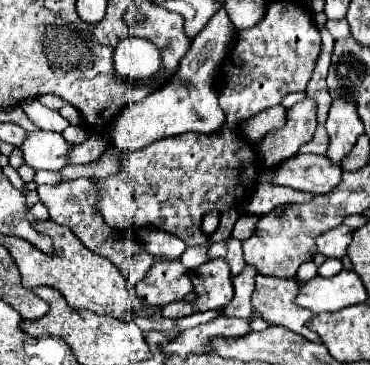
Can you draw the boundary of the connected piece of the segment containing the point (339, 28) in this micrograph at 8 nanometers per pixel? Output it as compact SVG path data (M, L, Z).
M341 19L341 21L327 21L325 27L333 35L333 39L343 39L343 37L349 35L349 27L347 27L347 21L345 19Z

